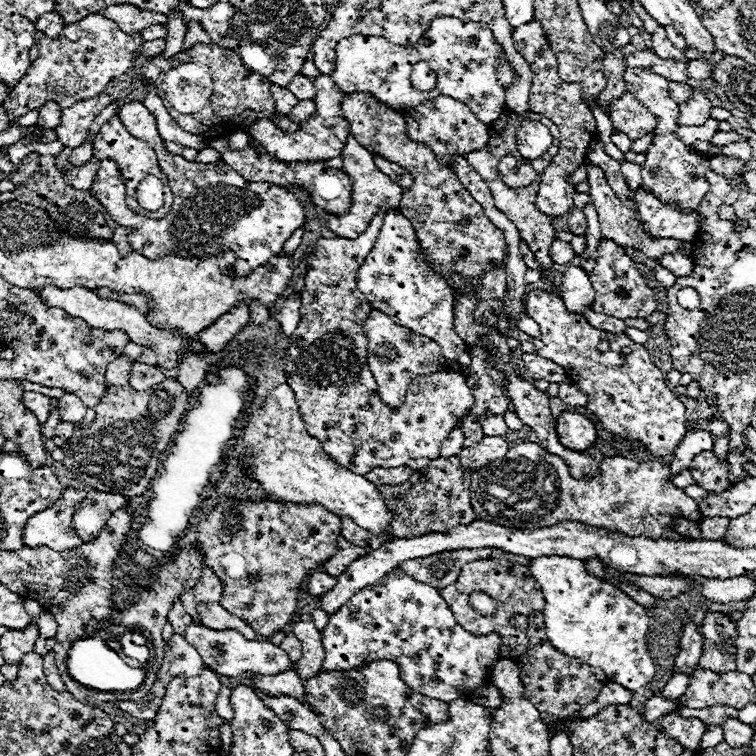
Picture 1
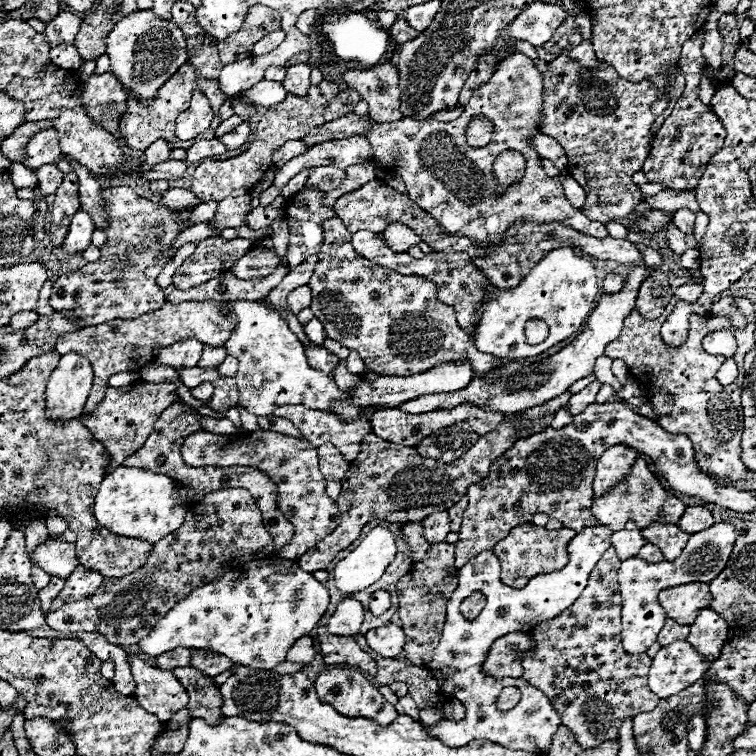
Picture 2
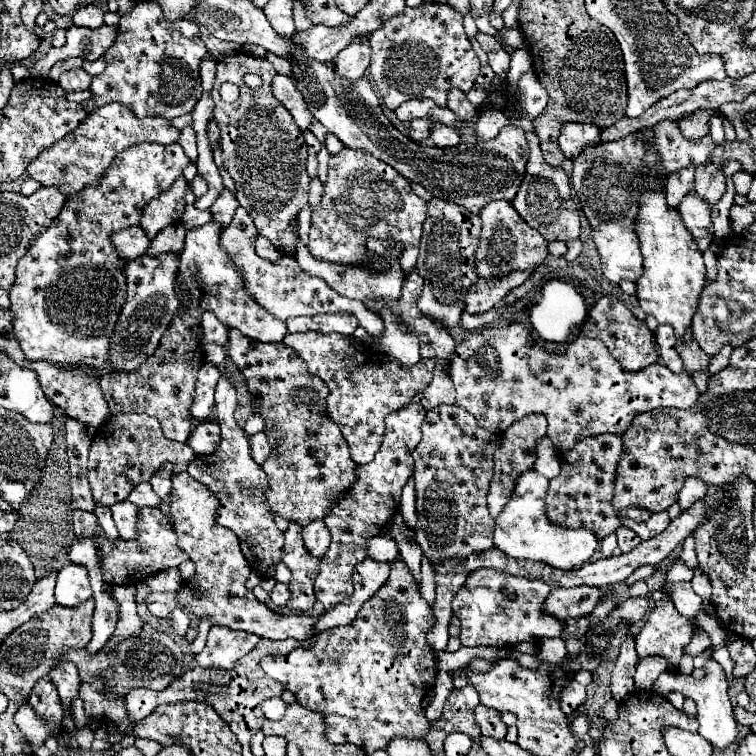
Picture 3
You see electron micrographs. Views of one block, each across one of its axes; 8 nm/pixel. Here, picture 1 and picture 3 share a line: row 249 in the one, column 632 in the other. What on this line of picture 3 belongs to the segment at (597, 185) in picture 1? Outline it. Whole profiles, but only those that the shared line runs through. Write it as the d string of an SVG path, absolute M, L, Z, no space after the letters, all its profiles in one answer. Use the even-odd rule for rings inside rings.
M626 634L622 638L620 654L618 654L616 666L612 670L612 694L614 694L614 700L620 702L630 692L636 690L636 686L634 686L634 666L636 666L636 662L638 662L638 654L636 654L636 648L634 648L634 636Z

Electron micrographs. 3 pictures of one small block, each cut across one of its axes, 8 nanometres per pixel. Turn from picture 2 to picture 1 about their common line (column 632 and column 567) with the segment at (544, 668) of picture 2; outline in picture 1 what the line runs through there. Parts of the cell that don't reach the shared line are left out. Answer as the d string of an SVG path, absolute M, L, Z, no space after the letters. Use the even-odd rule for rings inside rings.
M532 614L530 616L530 626L528 626L528 636L530 636L530 650L526 656L518 658L518 668L522 676L522 684L526 690L526 698L534 702L534 706L540 710L540 716L548 726L552 720L572 716L576 710L580 710L582 704L590 704L596 700L600 690L604 688L606 676L600 668L588 666L584 660L570 658L562 652L558 652L550 640L546 638L546 624L542 614Z

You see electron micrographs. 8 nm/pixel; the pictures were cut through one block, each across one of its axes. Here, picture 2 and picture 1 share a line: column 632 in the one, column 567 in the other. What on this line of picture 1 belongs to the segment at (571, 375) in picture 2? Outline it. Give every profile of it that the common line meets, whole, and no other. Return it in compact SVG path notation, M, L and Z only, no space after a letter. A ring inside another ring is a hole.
M568 266L562 280L562 300L572 314L580 314L582 308L592 306L594 288L590 276L580 266Z

